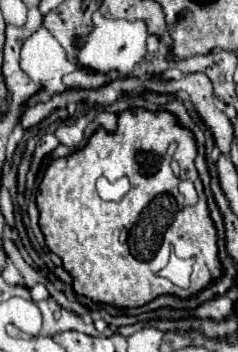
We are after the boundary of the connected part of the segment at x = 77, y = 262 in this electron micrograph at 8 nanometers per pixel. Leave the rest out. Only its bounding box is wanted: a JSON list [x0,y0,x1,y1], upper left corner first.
[36,108,222,308]

